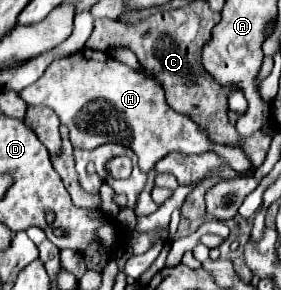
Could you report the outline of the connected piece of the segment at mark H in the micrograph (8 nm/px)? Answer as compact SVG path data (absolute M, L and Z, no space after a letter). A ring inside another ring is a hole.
M82 49L64 59L56 59L44 71L44 75L30 87L26 87L20 97L28 105L46 105L58 117L60 123L68 127L68 139L74 149L96 149L104 143L120 143L130 147L138 157L138 167L142 173L154 169L154 165L172 151L180 153L204 153L214 151L226 159L234 171L250 171L252 161L238 145L218 145L208 137L198 123L188 115L176 113L166 105L162 85L156 79L138 75L138 71L128 65L110 59L104 51Z

